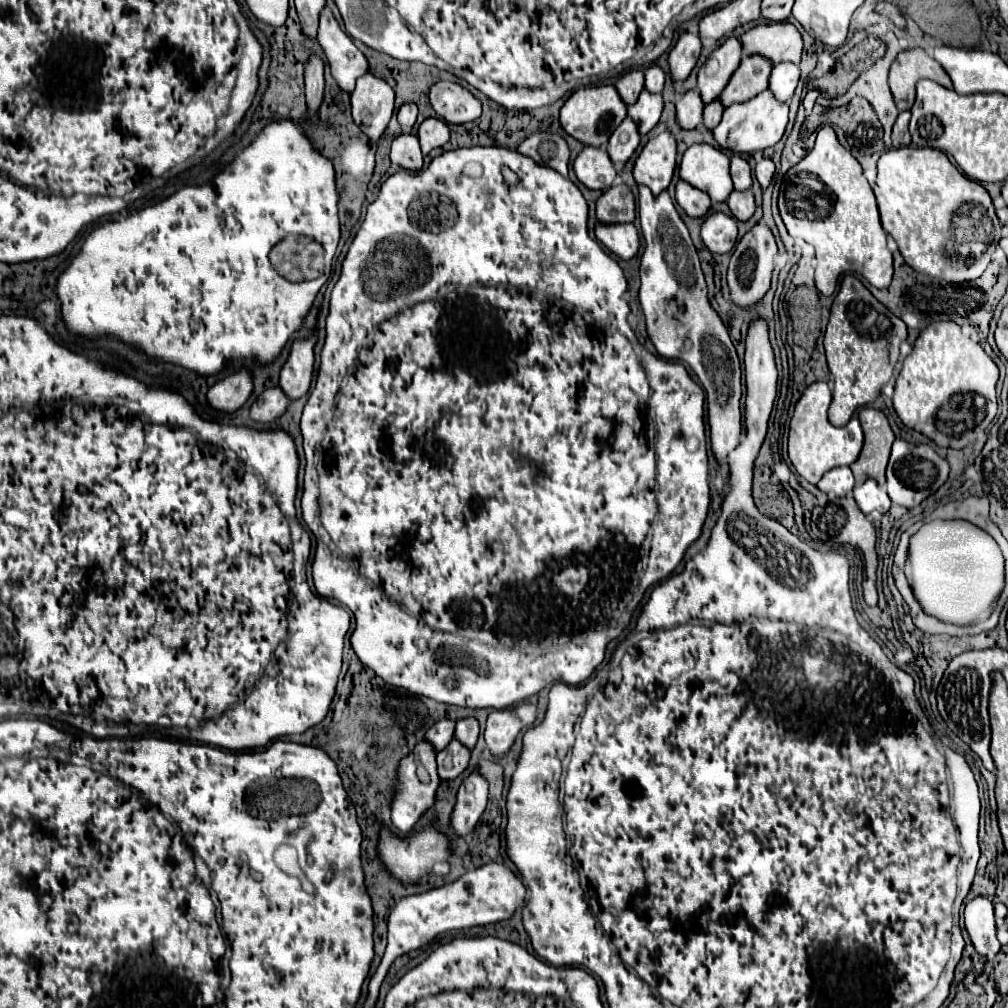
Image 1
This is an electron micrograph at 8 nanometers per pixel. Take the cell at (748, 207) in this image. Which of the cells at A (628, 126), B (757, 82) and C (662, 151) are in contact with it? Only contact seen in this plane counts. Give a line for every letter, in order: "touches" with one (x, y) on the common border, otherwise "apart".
A: apart
B: apart
C: apart

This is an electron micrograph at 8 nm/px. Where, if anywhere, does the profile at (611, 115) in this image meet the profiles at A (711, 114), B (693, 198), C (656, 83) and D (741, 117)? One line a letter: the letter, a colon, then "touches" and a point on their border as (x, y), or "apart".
A: apart
B: apart
C: apart
D: apart

